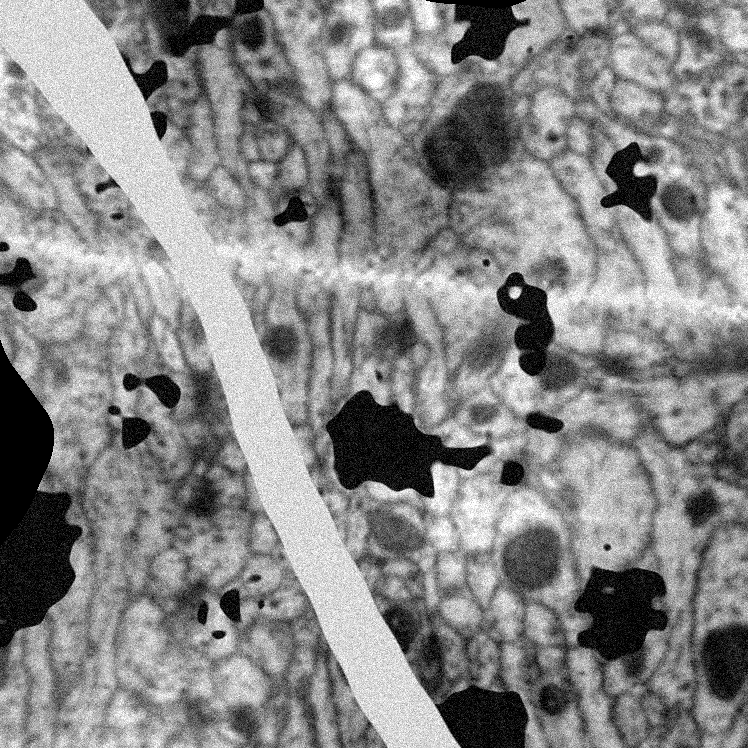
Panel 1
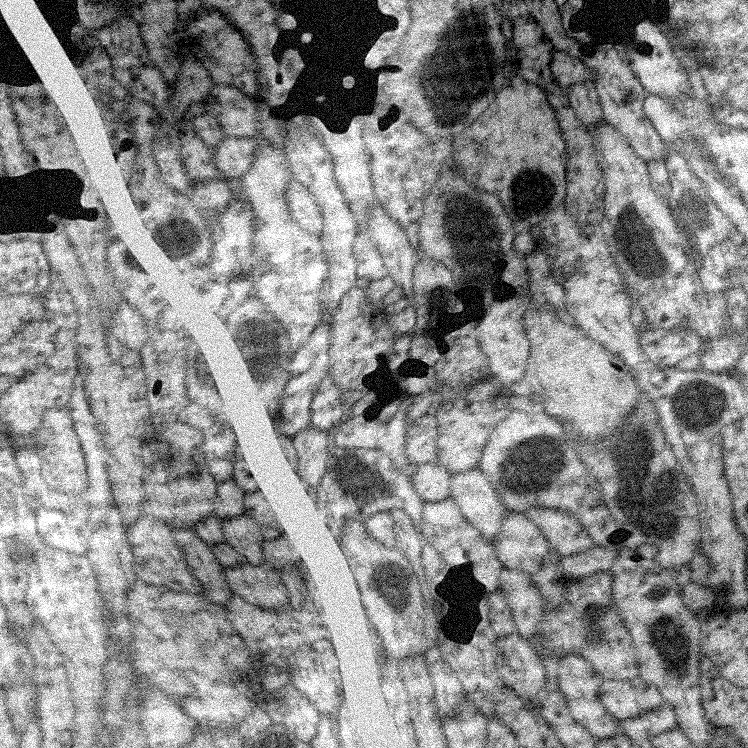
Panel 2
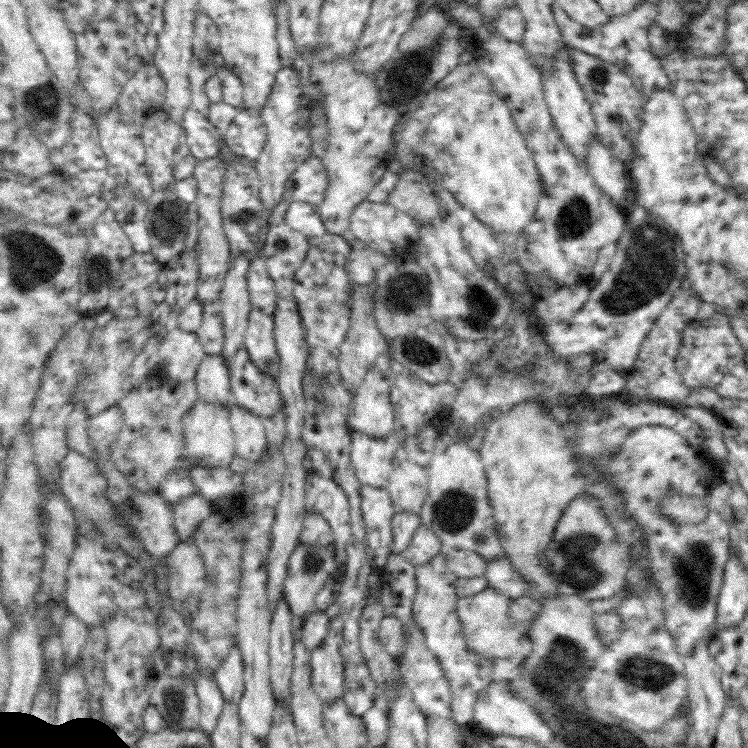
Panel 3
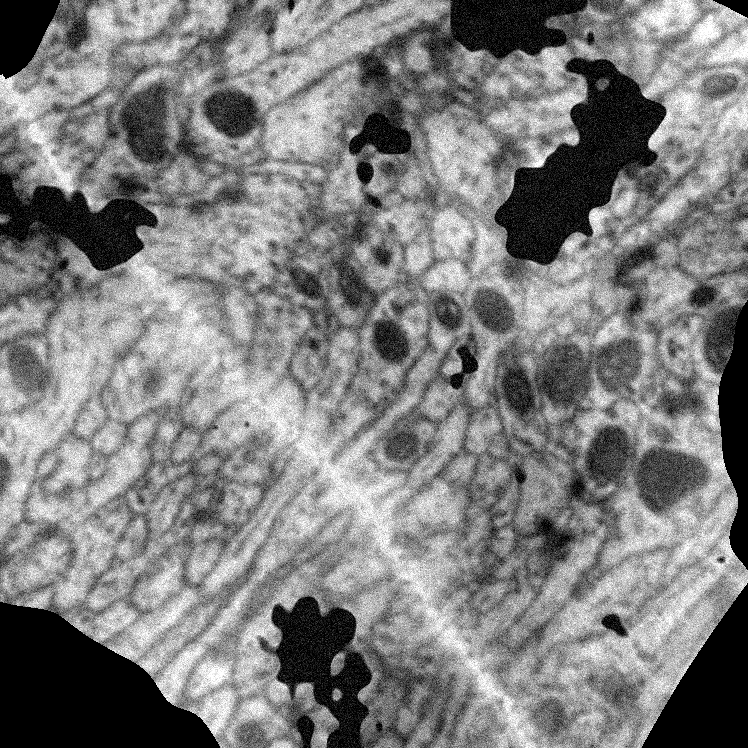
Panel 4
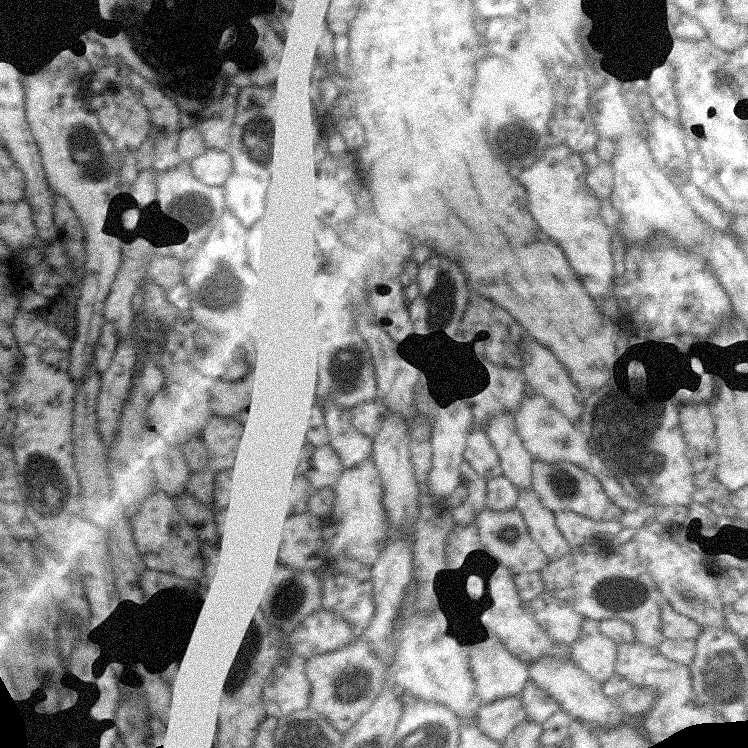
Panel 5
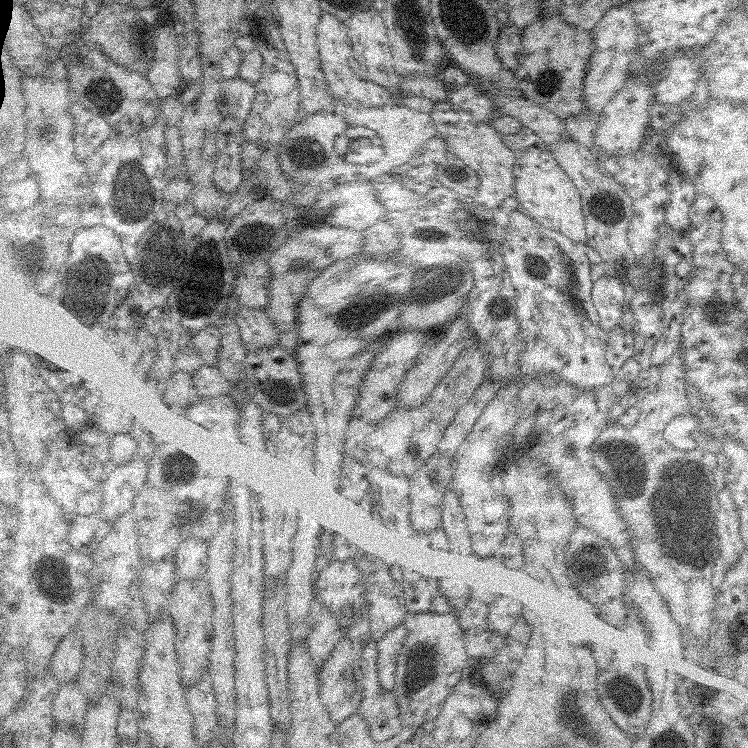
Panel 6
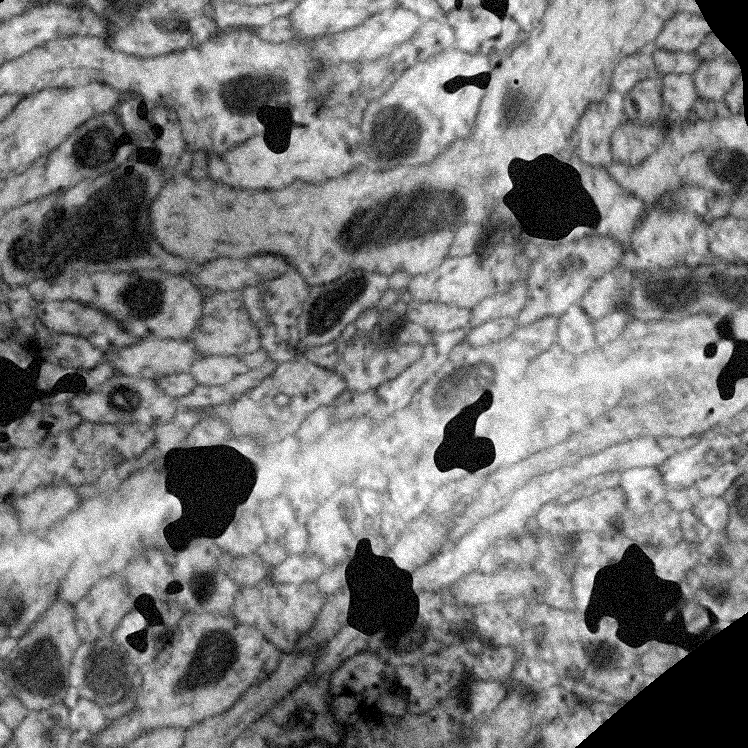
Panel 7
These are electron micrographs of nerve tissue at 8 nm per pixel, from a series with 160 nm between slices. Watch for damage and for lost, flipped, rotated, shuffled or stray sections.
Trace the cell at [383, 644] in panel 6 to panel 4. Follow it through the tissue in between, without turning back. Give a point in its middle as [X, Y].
[132, 542]

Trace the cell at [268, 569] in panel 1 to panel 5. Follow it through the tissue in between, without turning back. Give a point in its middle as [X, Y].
[297, 541]

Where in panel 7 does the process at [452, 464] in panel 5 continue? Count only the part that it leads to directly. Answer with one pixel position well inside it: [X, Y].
[210, 430]

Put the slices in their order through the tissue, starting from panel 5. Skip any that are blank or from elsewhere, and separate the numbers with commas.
5, 7, 2, 1, 3, 4, 6

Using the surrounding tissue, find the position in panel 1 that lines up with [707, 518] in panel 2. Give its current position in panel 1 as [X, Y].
[673, 644]

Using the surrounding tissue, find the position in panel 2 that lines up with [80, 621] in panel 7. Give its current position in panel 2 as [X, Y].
[333, 745]

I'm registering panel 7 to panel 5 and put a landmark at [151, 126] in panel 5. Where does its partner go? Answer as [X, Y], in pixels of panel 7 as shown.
[639, 348]

